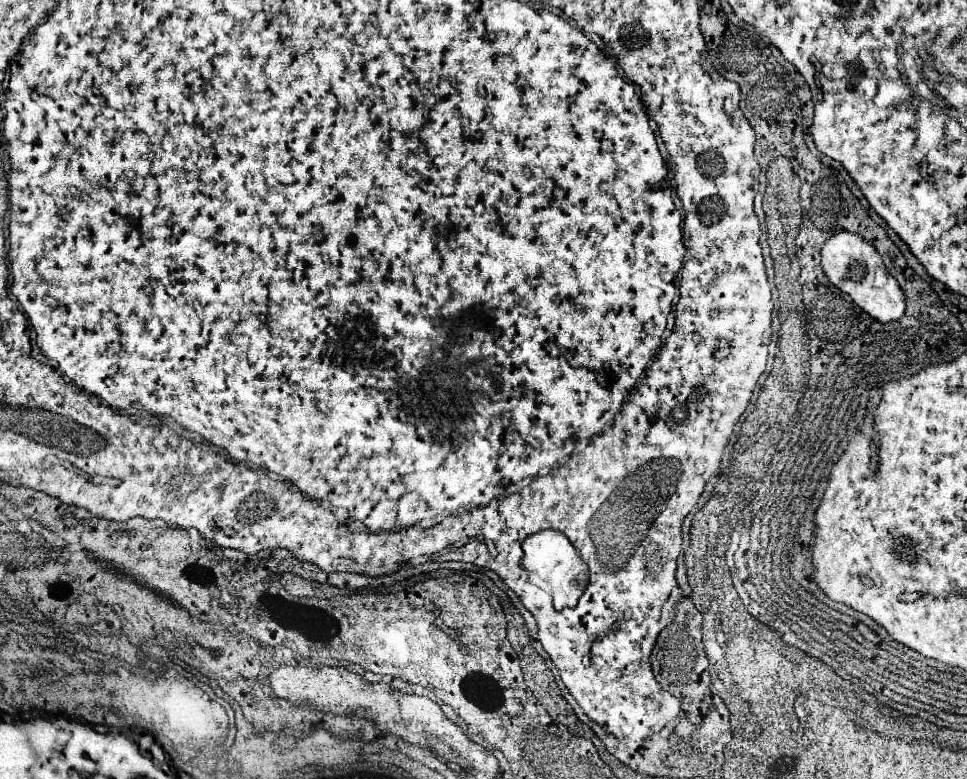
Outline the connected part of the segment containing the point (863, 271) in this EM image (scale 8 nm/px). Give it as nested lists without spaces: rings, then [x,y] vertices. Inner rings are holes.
[[[840,232],[826,240],[826,244],[822,246],[822,268],[828,280],[844,294],[848,294],[874,320],[886,324],[896,322],[904,316],[904,292],[900,290],[898,282],[892,276],[888,276],[880,254],[876,254],[876,248],[862,240],[858,234]]]

